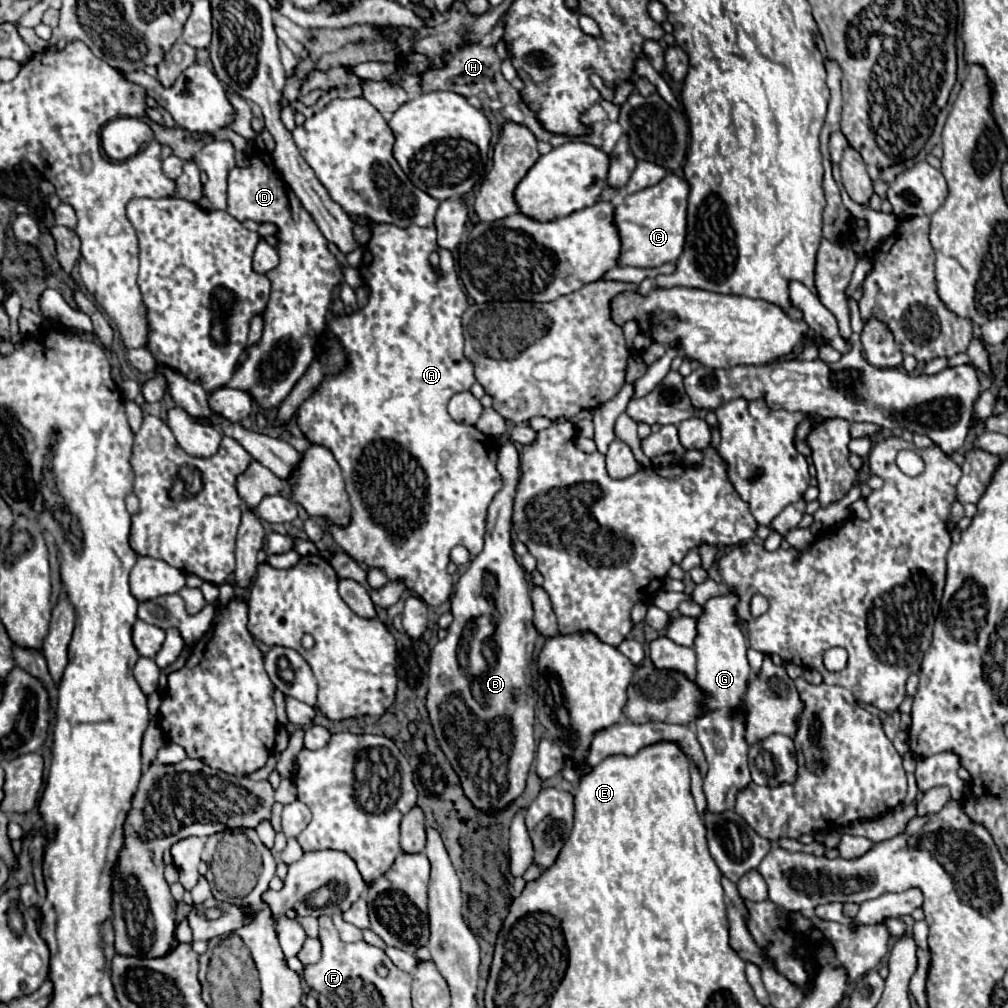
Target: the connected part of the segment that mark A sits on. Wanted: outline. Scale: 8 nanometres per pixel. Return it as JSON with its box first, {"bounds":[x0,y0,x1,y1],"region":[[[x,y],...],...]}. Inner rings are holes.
{"bounds":[298,224,502,606],"region":[[[378,224],[372,230],[372,238],[364,248],[364,258],[360,264],[360,276],[364,280],[364,284],[370,290],[370,300],[362,310],[356,310],[354,314],[348,316],[338,316],[334,320],[330,320],[330,330],[338,336],[338,340],[342,342],[344,350],[348,352],[348,368],[336,376],[326,376],[324,382],[316,388],[314,396],[310,396],[300,408],[298,408],[298,426],[304,432],[304,436],[312,442],[312,444],[320,444],[326,446],[334,458],[338,460],[342,474],[344,474],[344,482],[346,482],[346,492],[350,494],[350,502],[352,502],[352,522],[346,528],[338,528],[332,522],[328,522],[332,536],[336,538],[338,544],[342,544],[342,548],[362,566],[366,568],[382,568],[388,576],[388,580],[404,580],[408,590],[412,590],[418,598],[422,598],[428,606],[438,606],[444,600],[448,600],[450,592],[452,592],[452,578],[446,572],[448,566],[448,556],[450,550],[456,544],[462,544],[468,548],[470,554],[478,554],[482,550],[482,538],[484,538],[484,520],[486,520],[486,510],[488,504],[492,502],[494,494],[502,488],[502,478],[496,470],[496,454],[498,454],[498,444],[494,438],[484,436],[478,428],[474,426],[464,426],[458,424],[450,418],[450,414],[446,412],[446,404],[448,400],[462,390],[470,390],[470,386],[476,382],[474,378],[474,368],[472,364],[466,360],[466,356],[462,354],[462,346],[464,346],[464,336],[462,336],[462,322],[460,316],[464,314],[464,310],[468,308],[468,298],[464,286],[460,286],[456,270],[454,270],[454,258],[448,250],[438,248],[436,244],[436,232],[434,228],[398,228],[394,224]],[[438,250],[440,254],[440,266],[434,268],[428,260],[428,256]]]}

